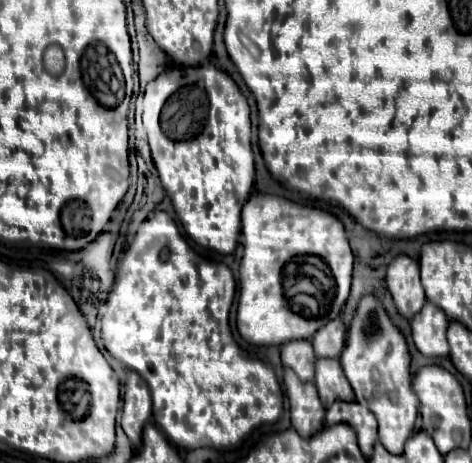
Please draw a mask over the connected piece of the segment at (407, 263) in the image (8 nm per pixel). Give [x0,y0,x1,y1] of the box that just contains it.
[385,255,425,319]

